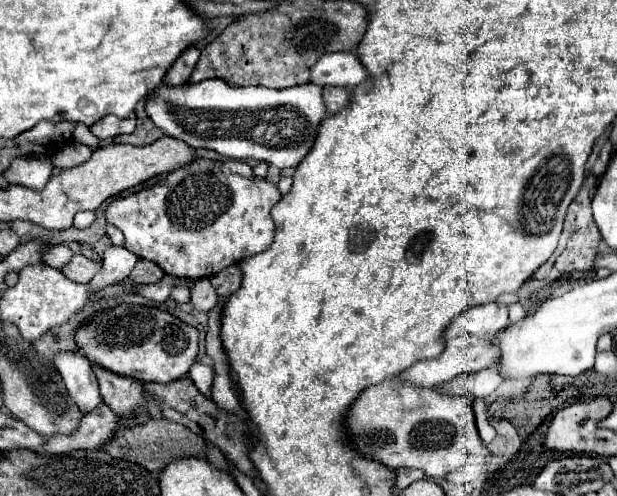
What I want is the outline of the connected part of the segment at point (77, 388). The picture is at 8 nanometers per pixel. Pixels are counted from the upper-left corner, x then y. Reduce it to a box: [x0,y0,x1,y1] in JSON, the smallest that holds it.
[53,353,101,413]

